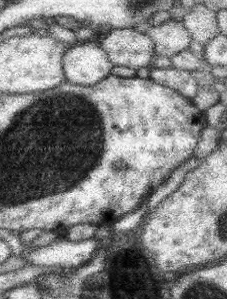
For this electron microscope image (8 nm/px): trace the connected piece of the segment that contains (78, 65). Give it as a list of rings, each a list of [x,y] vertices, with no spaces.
[[[75,42],[62,57],[64,76],[72,84],[92,86],[110,75],[112,67],[107,52],[94,42]]]

